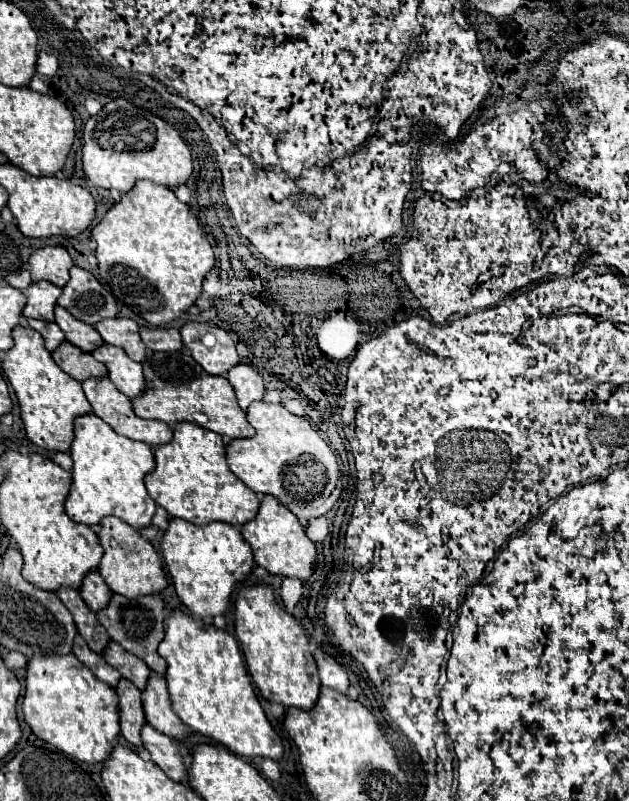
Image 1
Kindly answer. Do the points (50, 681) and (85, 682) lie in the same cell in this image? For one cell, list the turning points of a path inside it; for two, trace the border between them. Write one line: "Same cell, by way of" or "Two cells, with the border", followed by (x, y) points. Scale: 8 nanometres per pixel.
Same cell, by way of (78, 677), (80, 681)

